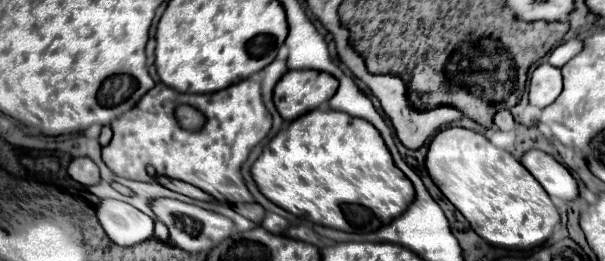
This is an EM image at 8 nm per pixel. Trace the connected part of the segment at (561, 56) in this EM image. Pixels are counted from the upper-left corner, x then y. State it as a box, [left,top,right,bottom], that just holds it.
[548,38,582,68]

